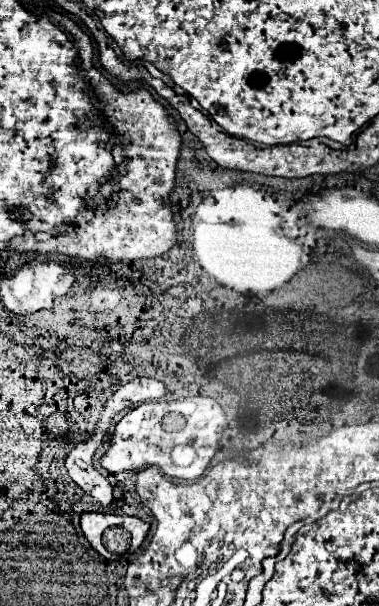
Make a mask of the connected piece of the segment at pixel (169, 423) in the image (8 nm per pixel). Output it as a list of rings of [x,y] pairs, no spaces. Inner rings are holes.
[[[169,412],[161,420],[161,428],[165,432],[175,432],[175,430],[181,430],[183,426],[185,426],[185,416],[183,414],[177,414],[177,412]]]

